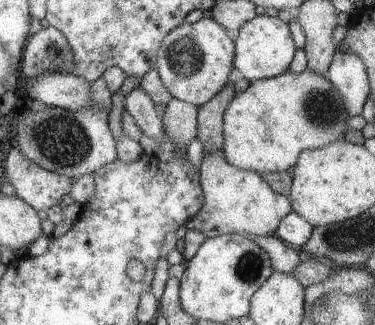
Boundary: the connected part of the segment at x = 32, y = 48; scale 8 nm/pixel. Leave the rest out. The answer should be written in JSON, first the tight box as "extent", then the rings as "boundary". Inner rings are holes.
{"extent":[19,27,72,78],"boundary":[[[54,27],[36,32],[28,38],[19,70],[21,77],[32,78],[38,76],[38,72],[60,72],[69,74],[72,72],[72,52],[62,36]]]}

